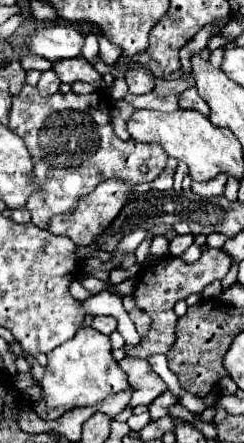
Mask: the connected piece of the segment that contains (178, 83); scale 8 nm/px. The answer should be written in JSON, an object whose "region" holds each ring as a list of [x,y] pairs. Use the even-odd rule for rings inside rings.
{"region":[[[190,73],[189,76],[183,80],[165,80],[158,78],[152,74],[154,82],[154,92],[159,96],[165,96],[173,92],[183,92],[191,86],[195,86],[195,79]]]}

